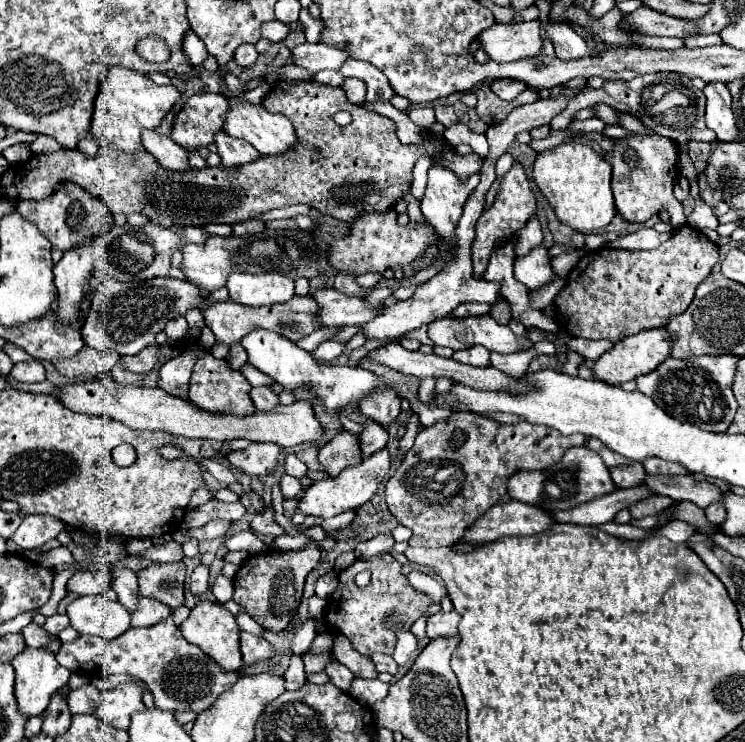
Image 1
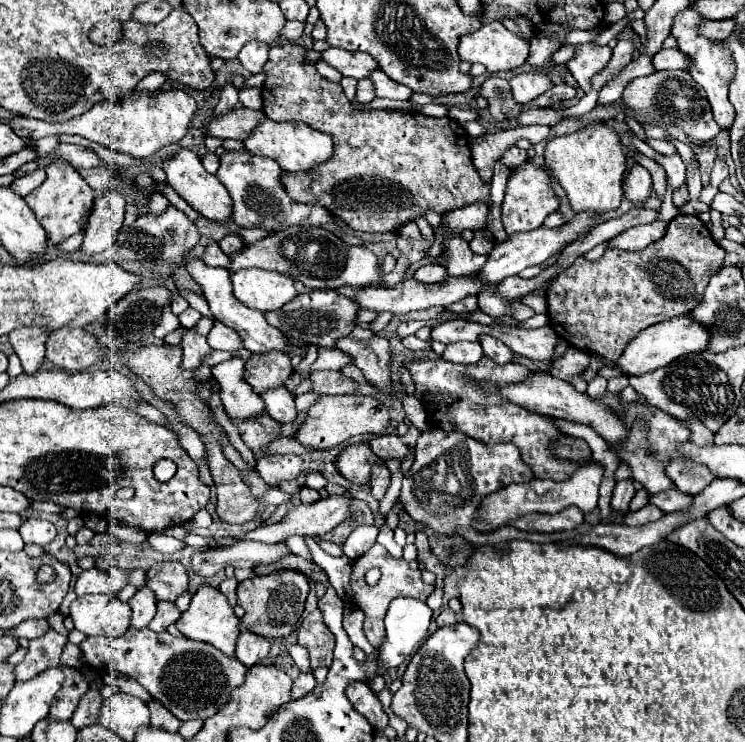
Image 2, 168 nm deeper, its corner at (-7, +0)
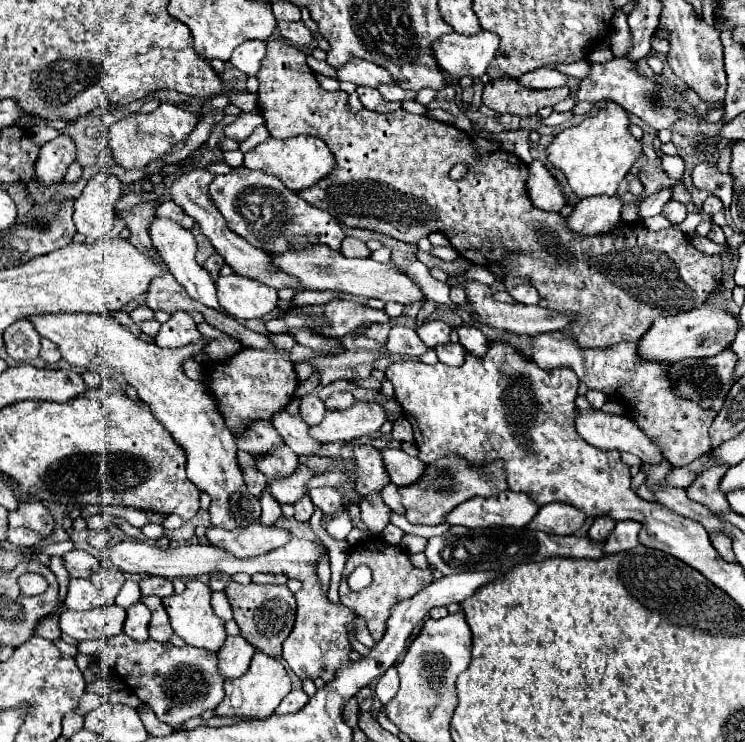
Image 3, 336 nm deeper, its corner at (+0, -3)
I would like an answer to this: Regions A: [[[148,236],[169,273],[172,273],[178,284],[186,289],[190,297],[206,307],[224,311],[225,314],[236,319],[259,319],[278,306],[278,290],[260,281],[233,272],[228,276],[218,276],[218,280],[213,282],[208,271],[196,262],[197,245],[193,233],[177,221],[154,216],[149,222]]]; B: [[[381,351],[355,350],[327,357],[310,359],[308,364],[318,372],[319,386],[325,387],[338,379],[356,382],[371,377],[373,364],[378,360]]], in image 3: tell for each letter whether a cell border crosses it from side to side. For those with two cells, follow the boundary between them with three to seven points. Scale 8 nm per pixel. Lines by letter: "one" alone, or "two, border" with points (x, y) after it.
A: two, border (215, 282), (217, 303), (223, 310)
B: one

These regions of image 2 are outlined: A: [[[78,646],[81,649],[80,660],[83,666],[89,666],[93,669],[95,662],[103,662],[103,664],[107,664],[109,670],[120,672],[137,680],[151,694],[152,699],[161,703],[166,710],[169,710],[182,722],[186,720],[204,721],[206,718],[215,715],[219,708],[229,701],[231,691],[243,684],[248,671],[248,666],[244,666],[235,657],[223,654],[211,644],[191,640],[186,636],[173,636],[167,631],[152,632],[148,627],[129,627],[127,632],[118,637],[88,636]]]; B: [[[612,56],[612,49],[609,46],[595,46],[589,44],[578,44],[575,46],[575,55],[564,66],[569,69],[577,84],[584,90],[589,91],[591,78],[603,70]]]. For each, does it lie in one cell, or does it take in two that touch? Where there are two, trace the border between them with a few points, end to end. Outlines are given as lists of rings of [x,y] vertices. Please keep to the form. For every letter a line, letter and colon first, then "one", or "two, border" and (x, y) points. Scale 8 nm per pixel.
A: one
B: one

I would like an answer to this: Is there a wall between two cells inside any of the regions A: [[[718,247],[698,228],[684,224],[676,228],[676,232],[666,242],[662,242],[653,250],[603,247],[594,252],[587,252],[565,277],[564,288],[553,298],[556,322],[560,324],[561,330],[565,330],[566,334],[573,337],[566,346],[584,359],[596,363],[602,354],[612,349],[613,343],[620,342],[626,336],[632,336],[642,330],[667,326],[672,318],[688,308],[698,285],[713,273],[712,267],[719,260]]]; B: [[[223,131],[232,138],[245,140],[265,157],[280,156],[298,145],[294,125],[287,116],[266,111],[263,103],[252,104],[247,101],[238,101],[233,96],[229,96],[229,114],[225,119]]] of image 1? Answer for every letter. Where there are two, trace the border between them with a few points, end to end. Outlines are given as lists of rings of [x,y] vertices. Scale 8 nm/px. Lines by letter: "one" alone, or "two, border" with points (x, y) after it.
A: two, border (573, 337), (602, 338), (608, 339), (612, 343)
B: one

